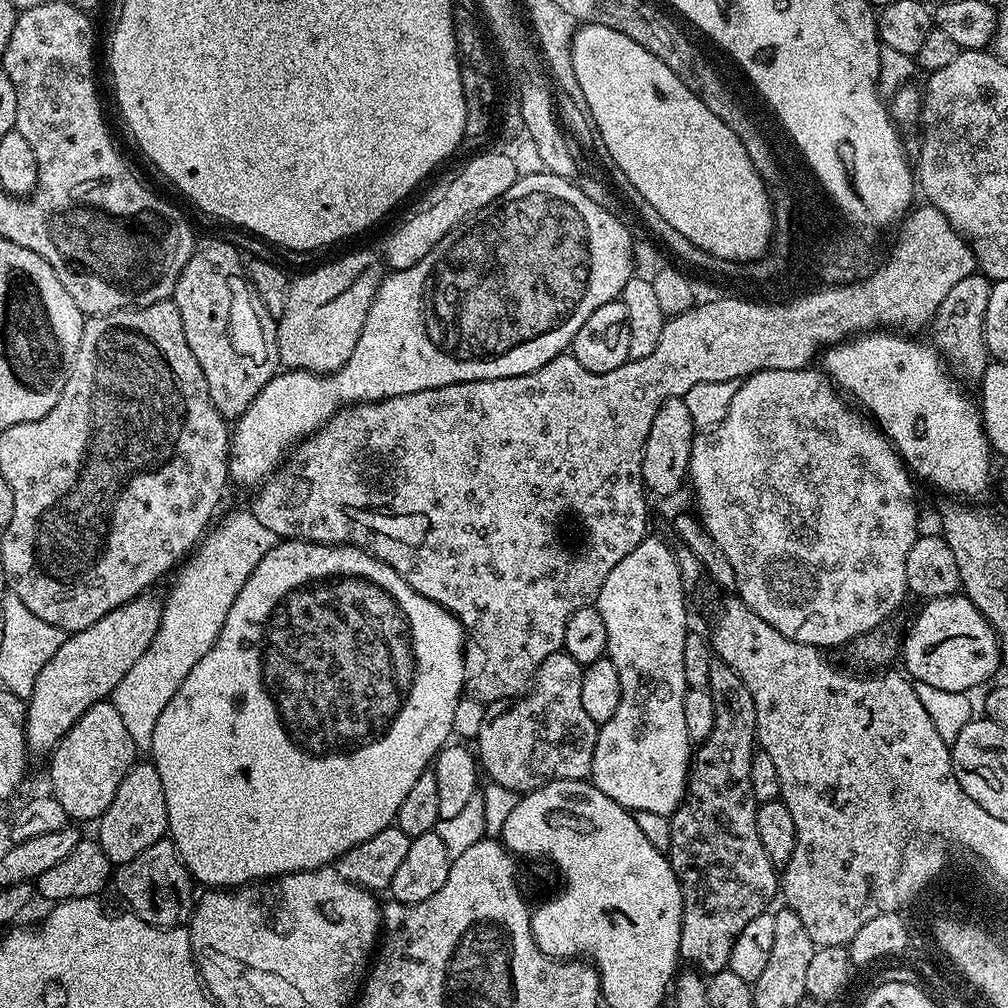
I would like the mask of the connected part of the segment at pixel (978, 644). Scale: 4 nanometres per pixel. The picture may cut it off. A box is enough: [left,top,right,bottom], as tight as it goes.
[902,594,1002,693]

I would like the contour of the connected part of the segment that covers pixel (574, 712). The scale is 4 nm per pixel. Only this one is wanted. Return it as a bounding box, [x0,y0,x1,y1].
[474,651,598,794]

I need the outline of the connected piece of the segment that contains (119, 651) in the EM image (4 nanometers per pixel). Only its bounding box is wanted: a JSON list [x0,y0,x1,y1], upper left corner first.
[26,594,163,753]

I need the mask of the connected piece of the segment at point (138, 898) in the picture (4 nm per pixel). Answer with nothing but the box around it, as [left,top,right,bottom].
[114,838,194,928]

